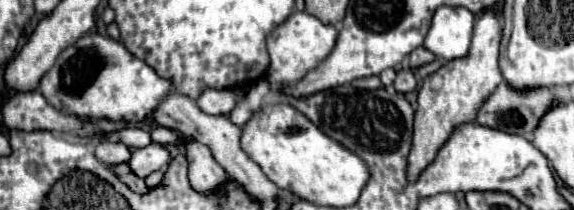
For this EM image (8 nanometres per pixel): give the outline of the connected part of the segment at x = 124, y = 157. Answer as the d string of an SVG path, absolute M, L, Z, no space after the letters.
M102 141L96 145L94 155L104 161L106 165L118 165L118 163L128 163L130 161L130 149L124 143L112 143L112 141Z

